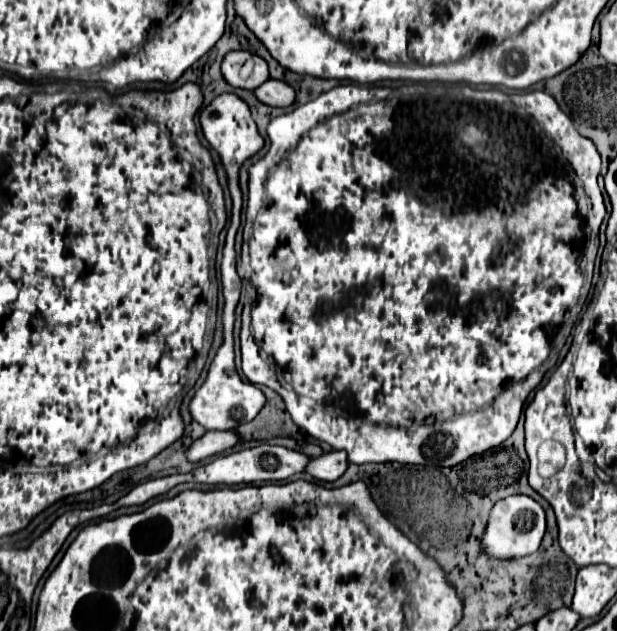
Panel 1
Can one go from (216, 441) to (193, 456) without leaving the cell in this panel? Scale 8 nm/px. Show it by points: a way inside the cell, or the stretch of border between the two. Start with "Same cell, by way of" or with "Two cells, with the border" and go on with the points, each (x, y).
Same cell, by way of (206, 448)

